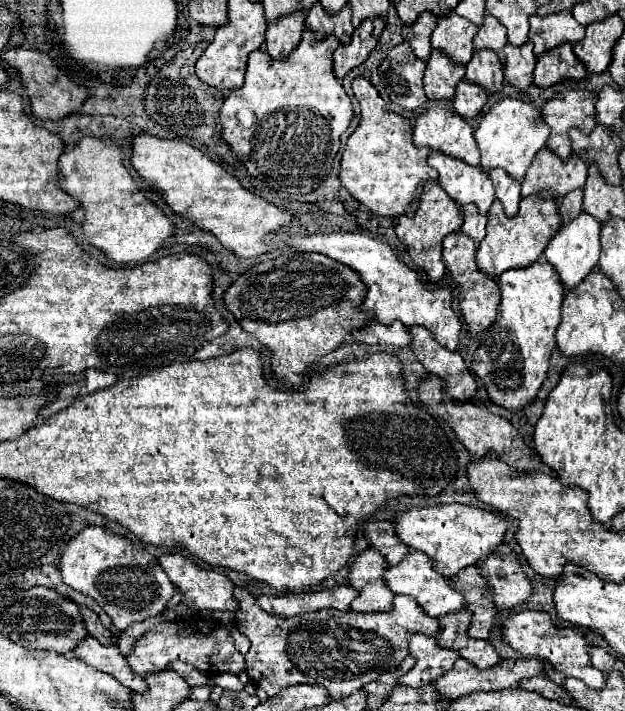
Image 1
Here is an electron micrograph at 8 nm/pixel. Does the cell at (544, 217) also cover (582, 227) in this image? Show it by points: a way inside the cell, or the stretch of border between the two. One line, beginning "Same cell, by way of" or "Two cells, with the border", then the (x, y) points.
Two cells, with the border (542, 257), (547, 244), (562, 228), (562, 225)

